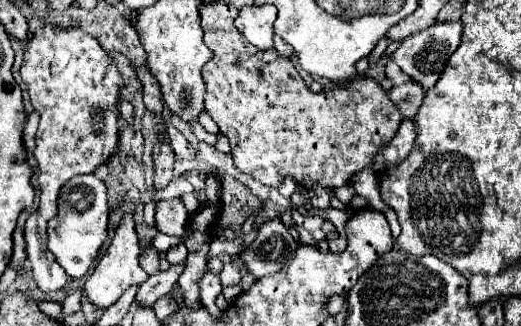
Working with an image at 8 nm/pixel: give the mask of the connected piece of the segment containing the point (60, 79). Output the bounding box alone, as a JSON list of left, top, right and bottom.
[21,24,125,292]

